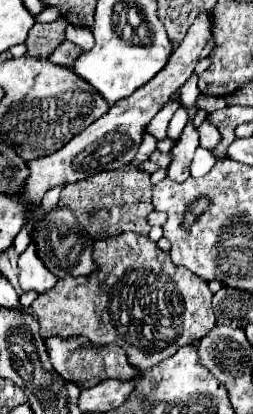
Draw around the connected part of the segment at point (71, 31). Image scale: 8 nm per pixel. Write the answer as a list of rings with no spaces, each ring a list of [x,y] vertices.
[[[66,26],[66,40],[72,40],[74,44],[80,44],[80,48],[86,52],[94,46],[94,36],[88,28],[80,28],[80,26]]]

